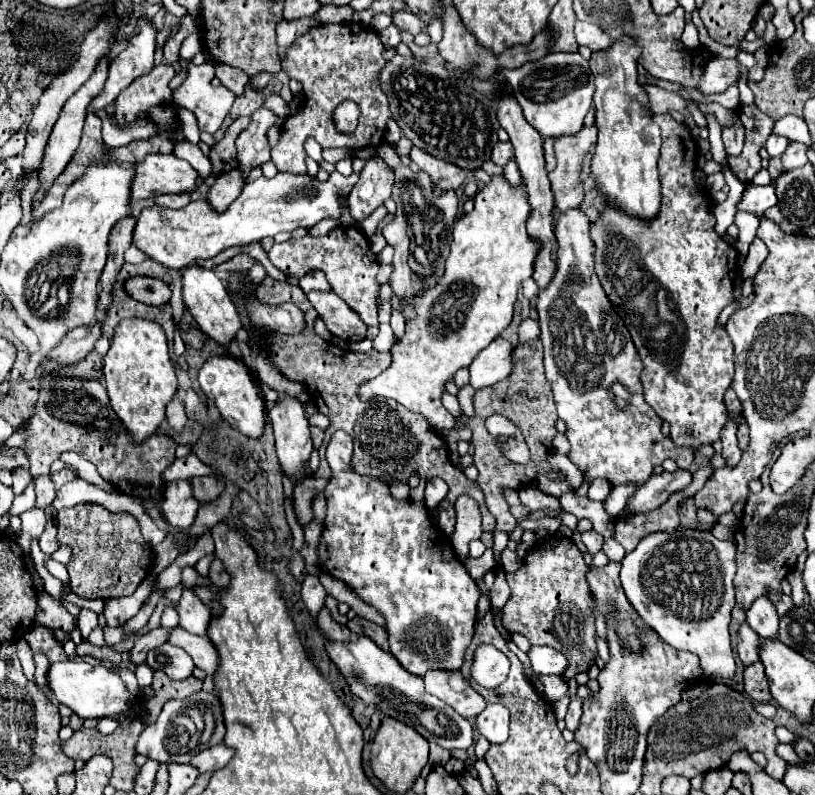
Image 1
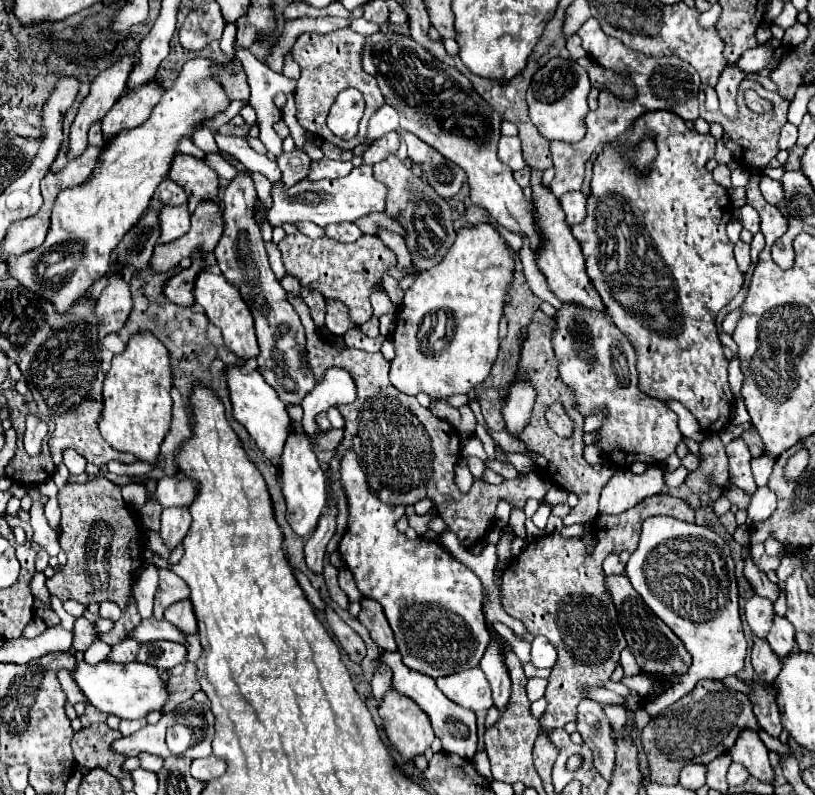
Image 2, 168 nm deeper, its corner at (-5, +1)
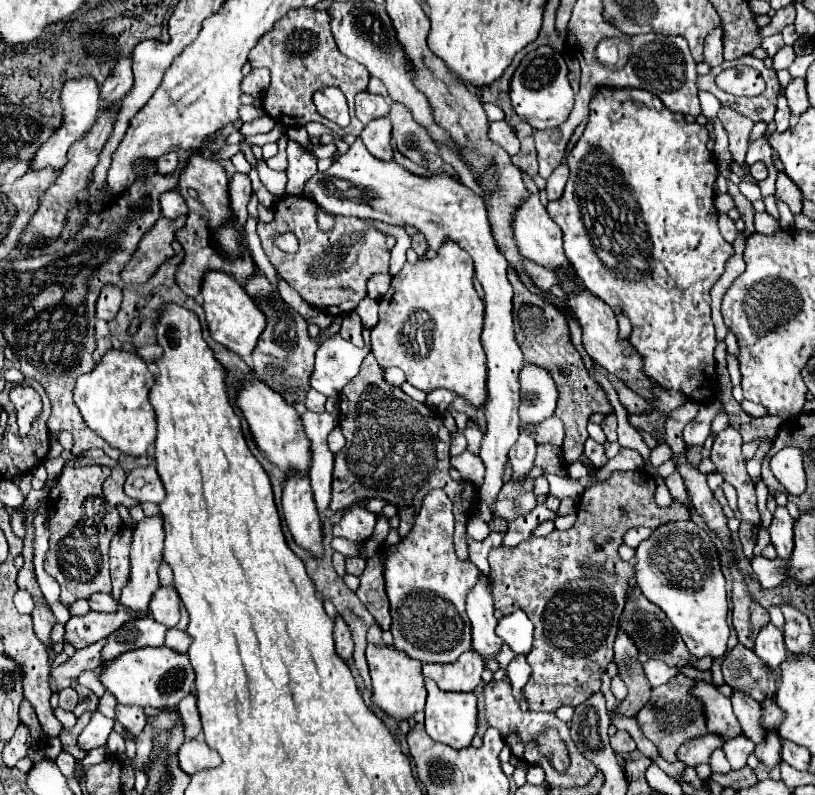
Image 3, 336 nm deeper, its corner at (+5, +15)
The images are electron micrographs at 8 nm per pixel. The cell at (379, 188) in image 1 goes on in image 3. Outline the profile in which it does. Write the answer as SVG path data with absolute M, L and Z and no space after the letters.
M365 90L355 96L355 110L357 110L357 118L363 124L367 124L369 120L373 120L373 116L389 114L389 100L385 100L383 96L377 96L377 94L369 94Z

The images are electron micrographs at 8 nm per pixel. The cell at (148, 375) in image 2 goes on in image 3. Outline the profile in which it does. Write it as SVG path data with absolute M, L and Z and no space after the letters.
M109 350L93 372L79 376L75 386L75 402L89 424L109 446L121 450L127 456L145 456L155 442L155 410L149 404L149 388L153 386L153 374L145 360L135 352Z

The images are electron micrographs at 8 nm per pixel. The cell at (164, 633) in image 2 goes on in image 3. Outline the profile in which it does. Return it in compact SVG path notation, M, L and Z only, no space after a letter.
M119 608L113 614L103 612L89 612L85 616L73 616L65 624L65 636L63 642L71 644L75 650L85 648L89 644L95 644L97 640L103 640L113 632L113 628L119 628L125 620L131 620L131 616Z

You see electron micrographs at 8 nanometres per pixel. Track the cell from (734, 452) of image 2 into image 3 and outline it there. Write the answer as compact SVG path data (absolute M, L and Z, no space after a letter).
M727 426L723 432L717 434L713 448L711 448L711 462L715 464L717 472L723 476L725 482L729 482L735 490L737 490L737 498L739 498L739 510L741 510L741 528L739 528L739 538L745 550L747 558L753 558L753 548L755 548L755 538L757 538L757 524L759 524L759 512L757 512L757 498L755 498L755 486L747 474L745 468L745 456L741 454L741 436L735 428Z

